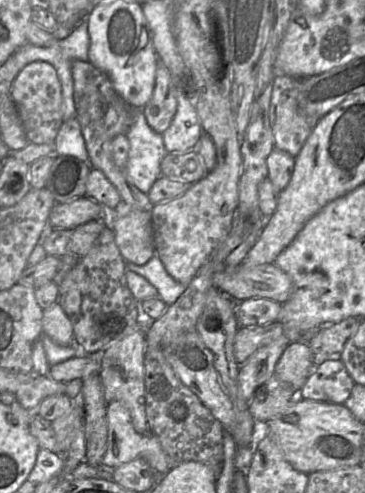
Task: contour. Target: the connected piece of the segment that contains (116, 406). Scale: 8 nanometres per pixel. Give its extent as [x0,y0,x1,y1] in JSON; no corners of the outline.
[102,401,171,476]

